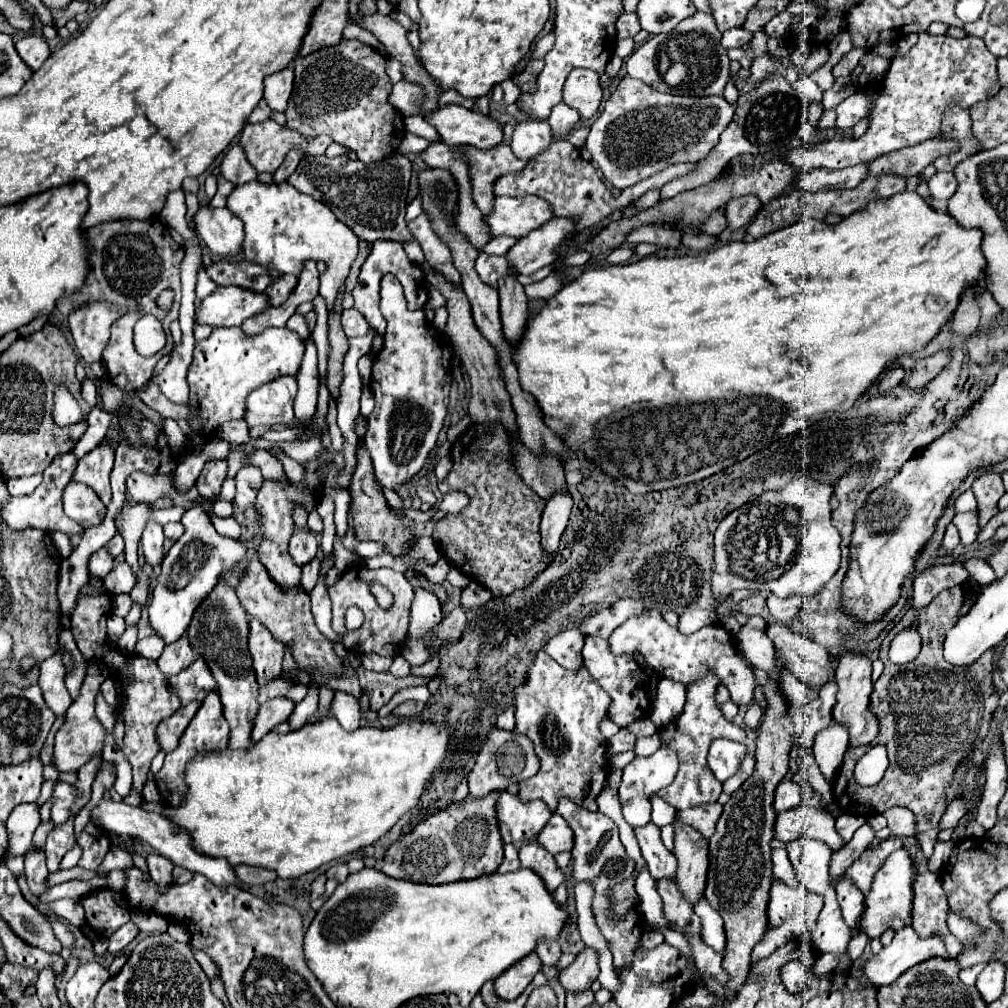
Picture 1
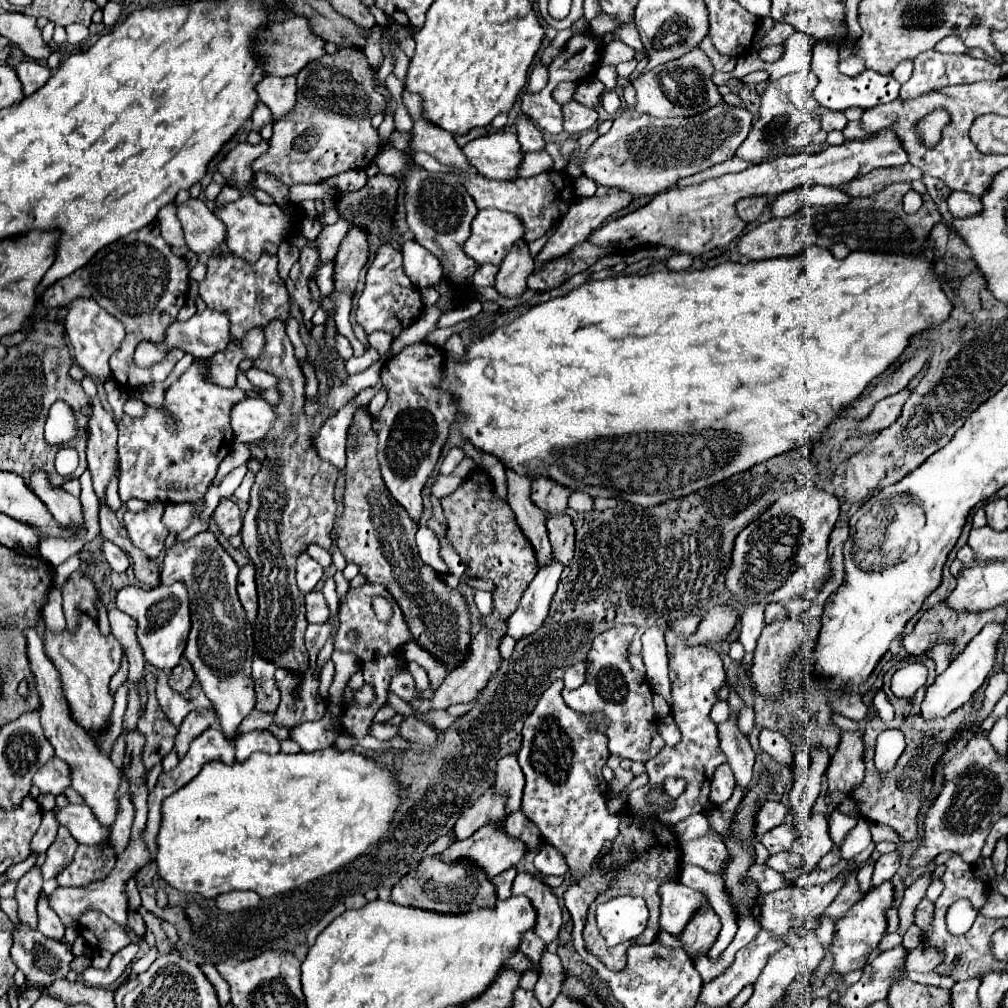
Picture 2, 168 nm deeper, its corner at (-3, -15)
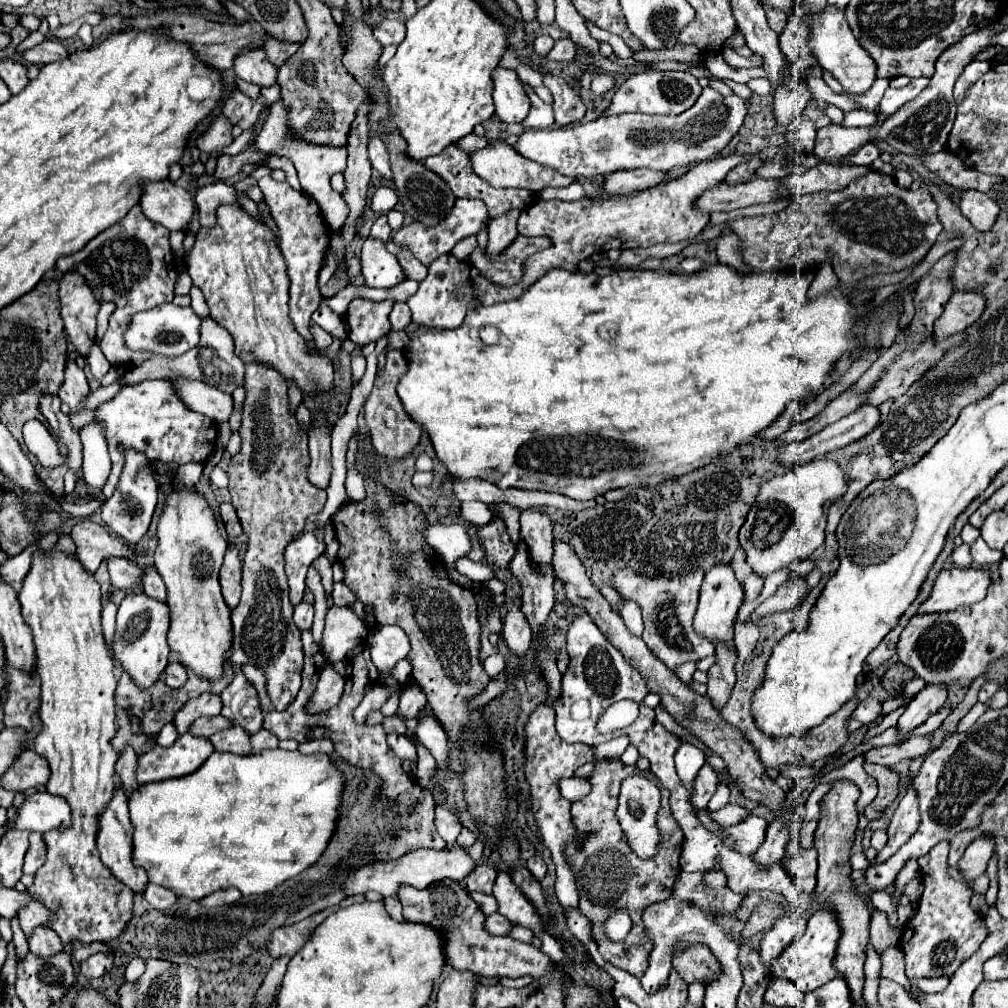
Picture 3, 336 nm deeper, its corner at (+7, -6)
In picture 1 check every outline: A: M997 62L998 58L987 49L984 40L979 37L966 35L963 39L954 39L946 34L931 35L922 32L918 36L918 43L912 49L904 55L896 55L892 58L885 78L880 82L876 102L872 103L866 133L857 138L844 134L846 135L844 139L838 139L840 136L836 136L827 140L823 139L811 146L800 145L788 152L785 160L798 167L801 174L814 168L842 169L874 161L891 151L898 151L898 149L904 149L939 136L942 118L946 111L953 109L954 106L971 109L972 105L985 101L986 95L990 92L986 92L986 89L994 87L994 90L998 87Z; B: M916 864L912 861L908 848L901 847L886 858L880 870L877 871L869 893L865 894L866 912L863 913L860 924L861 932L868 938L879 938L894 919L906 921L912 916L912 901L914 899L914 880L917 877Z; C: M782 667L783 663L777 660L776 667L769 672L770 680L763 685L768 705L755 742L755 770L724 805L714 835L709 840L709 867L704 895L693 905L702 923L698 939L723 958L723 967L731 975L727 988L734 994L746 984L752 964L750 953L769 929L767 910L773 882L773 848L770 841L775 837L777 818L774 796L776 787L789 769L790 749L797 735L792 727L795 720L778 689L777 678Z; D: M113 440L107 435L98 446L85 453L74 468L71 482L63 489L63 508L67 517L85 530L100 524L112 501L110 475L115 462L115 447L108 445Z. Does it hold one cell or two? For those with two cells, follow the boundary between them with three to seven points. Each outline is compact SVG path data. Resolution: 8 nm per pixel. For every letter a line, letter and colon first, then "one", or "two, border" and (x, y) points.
A: one
B: one
C: two, border (703, 897), (723, 920), (725, 931), (724, 958)
D: two, border (71, 482), (77, 481), (87, 484), (106, 506)

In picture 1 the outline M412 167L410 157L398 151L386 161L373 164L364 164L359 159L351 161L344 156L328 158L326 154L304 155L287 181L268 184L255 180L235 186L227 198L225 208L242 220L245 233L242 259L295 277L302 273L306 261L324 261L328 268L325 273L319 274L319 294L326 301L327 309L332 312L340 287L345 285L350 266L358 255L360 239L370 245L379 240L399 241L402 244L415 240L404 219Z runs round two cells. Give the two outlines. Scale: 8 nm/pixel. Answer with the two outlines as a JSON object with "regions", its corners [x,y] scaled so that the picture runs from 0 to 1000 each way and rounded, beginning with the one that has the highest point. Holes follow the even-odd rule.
{"regions":[[[[393,150],[383,160],[361,163],[356,158],[348,160],[344,156],[325,157],[322,154],[301,155],[285,181],[296,190],[309,193],[319,199],[329,211],[348,229],[367,243],[372,239],[396,239],[401,242],[412,238],[403,217],[404,194],[410,170],[407,156]]],[[[254,179],[233,185],[225,196],[223,206],[232,211],[232,214],[237,215],[241,221],[243,234],[241,235],[240,257],[261,263],[266,267],[273,267],[280,272],[293,273],[293,275],[300,271],[304,259],[321,259],[325,266],[322,271],[316,272],[316,292],[323,299],[324,307],[327,310],[331,308],[337,285],[342,283],[347,264],[355,253],[356,238],[355,234],[339,221],[327,206],[309,193],[296,190],[296,188],[285,180],[266,183]]]]}

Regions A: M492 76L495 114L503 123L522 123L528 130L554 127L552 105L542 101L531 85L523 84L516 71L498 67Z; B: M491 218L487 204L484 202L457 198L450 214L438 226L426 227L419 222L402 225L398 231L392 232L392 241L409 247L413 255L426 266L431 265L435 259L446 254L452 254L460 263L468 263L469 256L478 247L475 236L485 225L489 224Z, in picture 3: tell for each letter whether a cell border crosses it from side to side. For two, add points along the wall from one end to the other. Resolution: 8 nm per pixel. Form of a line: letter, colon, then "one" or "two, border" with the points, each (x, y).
A: two, border (523, 84), (523, 90), (530, 105), (522, 122)
B: two, border (474, 236), (469, 235), (462, 239), (450, 253)

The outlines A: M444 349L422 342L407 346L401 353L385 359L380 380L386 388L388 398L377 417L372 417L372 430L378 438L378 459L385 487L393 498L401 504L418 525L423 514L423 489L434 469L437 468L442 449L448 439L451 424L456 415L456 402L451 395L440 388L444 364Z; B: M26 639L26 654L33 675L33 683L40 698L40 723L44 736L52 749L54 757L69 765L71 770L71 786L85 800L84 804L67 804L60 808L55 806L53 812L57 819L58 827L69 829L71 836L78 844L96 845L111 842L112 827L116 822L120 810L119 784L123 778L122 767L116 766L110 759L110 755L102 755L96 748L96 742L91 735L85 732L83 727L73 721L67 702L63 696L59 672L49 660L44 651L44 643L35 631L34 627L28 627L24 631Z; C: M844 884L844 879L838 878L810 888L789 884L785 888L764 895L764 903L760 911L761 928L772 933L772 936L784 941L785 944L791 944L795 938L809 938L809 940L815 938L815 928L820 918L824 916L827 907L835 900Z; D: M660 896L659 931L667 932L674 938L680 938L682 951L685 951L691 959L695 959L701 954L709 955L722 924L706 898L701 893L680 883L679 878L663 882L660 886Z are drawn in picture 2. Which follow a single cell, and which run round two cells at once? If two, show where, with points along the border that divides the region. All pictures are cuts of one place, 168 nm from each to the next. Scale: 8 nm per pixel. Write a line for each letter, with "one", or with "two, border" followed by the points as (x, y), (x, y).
A: one
B: two, border (84, 802), (95, 818), (110, 829)
C: one
D: two, border (706, 902), (686, 924), (680, 933), (680, 937)

